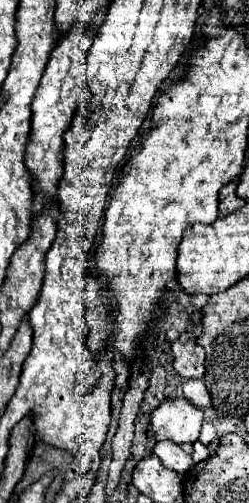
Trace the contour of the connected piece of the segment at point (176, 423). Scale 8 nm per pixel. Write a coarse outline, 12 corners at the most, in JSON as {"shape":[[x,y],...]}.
{"shape":[[165,401],[151,413],[155,439],[197,441],[197,407],[177,401]]}

